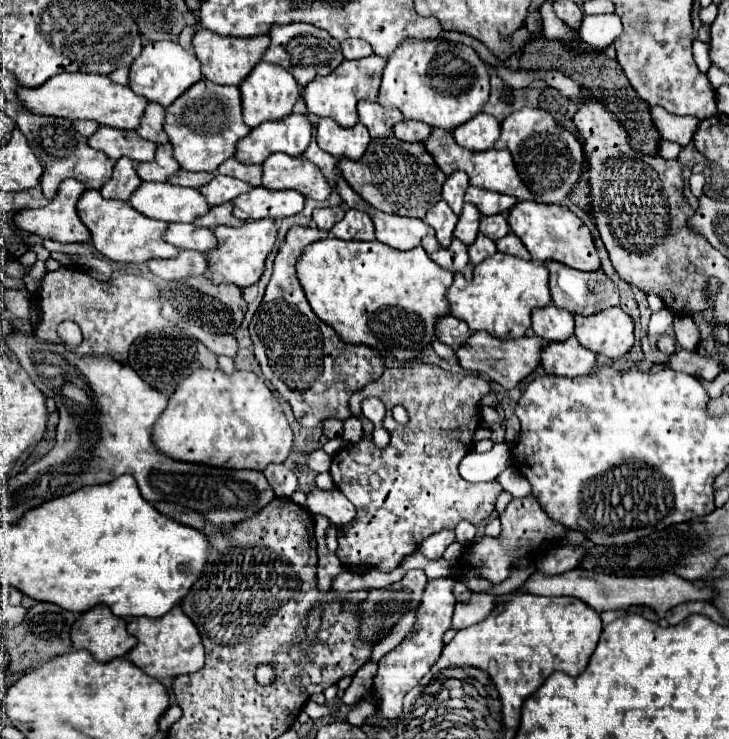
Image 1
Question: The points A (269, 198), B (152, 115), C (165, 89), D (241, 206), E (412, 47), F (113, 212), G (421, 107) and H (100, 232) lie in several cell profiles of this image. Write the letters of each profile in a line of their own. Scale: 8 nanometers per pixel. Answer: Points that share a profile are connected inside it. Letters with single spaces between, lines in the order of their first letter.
A D
B
C
E G
F H

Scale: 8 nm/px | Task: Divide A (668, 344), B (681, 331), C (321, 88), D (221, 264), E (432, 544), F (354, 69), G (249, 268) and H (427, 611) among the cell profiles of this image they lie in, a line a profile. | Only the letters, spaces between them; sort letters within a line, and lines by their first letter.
A
B
C F
D G
E
H

